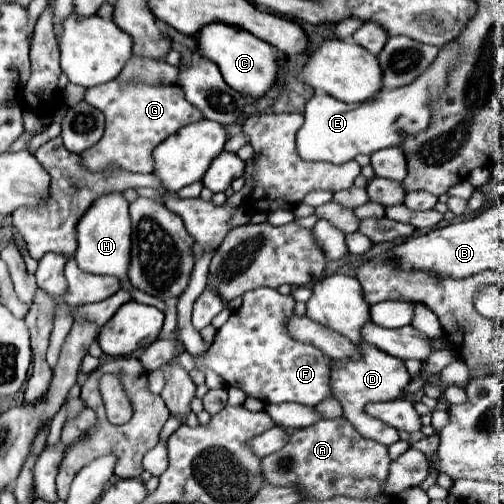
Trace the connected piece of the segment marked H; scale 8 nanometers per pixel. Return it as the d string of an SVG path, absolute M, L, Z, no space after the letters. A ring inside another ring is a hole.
M108 193L100 197L80 219L78 227L78 251L76 251L76 263L82 271L94 273L94 275L114 275L122 281L126 291L130 291L132 299L140 303L153 305L165 312L164 302L158 297L152 297L136 287L130 285L128 279L128 265L130 265L130 215L128 215L128 201L122 197L122 193Z

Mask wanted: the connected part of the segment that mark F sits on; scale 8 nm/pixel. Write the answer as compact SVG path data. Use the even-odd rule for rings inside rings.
M260 287L254 291L248 291L244 295L244 303L238 311L230 315L230 319L220 327L220 333L216 333L212 347L204 357L196 357L198 369L212 369L216 371L226 385L240 387L248 397L260 399L264 403L300 403L300 405L318 405L320 401L332 397L330 389L330 359L314 345L306 345L302 341L296 341L288 333L288 319L294 313L294 299L292 295L280 295L276 289Z

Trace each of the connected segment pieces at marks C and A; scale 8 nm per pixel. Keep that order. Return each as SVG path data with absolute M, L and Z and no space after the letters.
M212 23L198 33L198 45L200 55L212 59L220 67L224 81L238 93L260 99L274 87L278 77L278 53L270 43L254 37L250 31L224 23Z
M340 417L340 419L322 419L310 427L296 429L290 435L290 441L280 451L262 459L262 475L264 475L264 481L270 485L278 485L278 487L294 485L304 495L304 499L330 499L336 495L364 499L364 497L376 497L384 493L390 461L392 459L388 457L388 447L376 441L364 439L344 417Z

